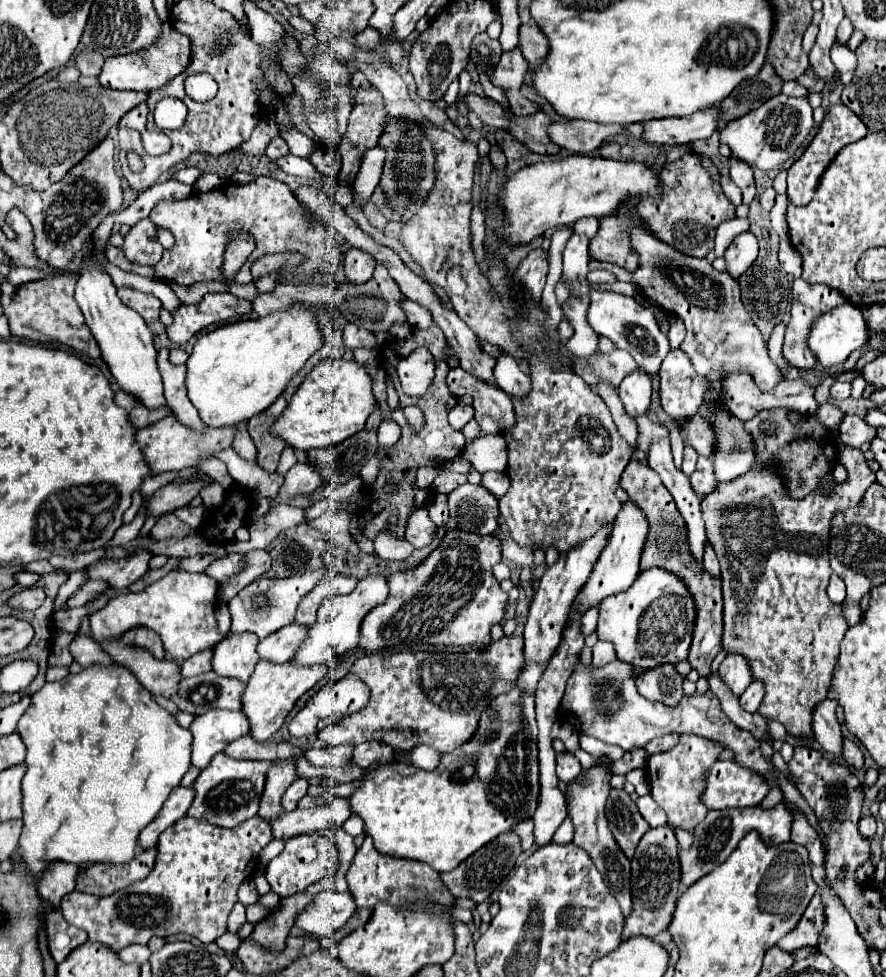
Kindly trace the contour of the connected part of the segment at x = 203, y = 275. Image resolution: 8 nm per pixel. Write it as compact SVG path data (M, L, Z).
M257 176L249 184L223 184L211 192L193 192L185 200L159 202L151 210L149 218L155 222L155 226L169 228L175 236L173 248L163 250L161 260L155 264L155 280L175 282L185 288L193 286L195 282L219 278L229 232L237 230L249 230L257 242L257 248L249 254L247 262L235 276L237 284L249 284L251 264L265 254L291 250L305 256L305 264L295 272L279 272L285 282L299 282L301 278L311 276L315 270L335 274L341 258L338 245L331 239L331 234L311 218L307 220L305 208L297 202L289 186L269 176Z

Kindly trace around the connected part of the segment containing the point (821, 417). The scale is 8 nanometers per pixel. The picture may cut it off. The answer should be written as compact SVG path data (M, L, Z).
M823 404L823 406L819 406L819 410L817 410L817 420L823 422L823 426L829 429L832 429L841 418L843 418L841 410L835 408L835 406L831 406L831 404Z

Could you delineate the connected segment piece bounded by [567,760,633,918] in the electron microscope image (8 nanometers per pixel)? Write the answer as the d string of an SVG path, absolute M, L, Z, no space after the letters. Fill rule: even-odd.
M603 760L601 766L595 766L591 768L589 772L583 772L573 784L569 784L567 788L567 798L569 798L569 814L571 814L571 820L575 824L575 838L573 842L583 848L593 864L597 866L599 874L605 878L605 884L609 886L611 894L617 898L619 906L621 906L621 912L625 914L625 918L633 912L633 906L631 906L631 884L629 884L629 860L625 858L625 854L619 850L617 842L613 840L613 834L609 830L609 824L607 824L607 818L605 818L605 800L609 796L609 770L607 770L607 760ZM581 780L587 780L587 784L583 786Z

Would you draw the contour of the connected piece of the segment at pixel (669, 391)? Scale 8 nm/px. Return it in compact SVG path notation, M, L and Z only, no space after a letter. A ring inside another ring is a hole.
M671 350L661 364L661 406L679 424L699 412L705 402L705 394L711 390L711 382L699 376L689 356L681 350Z

